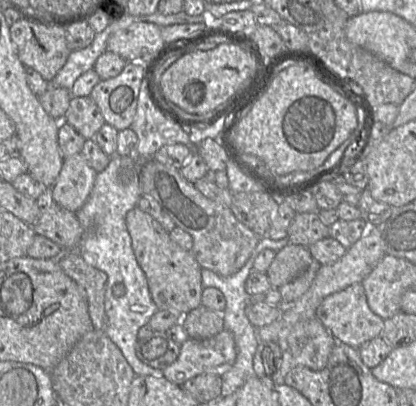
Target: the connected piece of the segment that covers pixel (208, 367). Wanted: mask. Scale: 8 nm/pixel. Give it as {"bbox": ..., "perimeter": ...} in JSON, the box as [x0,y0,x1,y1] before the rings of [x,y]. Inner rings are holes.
{"bbox":[162,329,237,386],"perimeter":[[[224,329],[208,339],[187,339],[181,344],[177,359],[164,368],[162,373],[170,382],[182,386],[187,380],[203,373],[223,375],[231,369],[236,357],[237,352],[233,335]]]}

